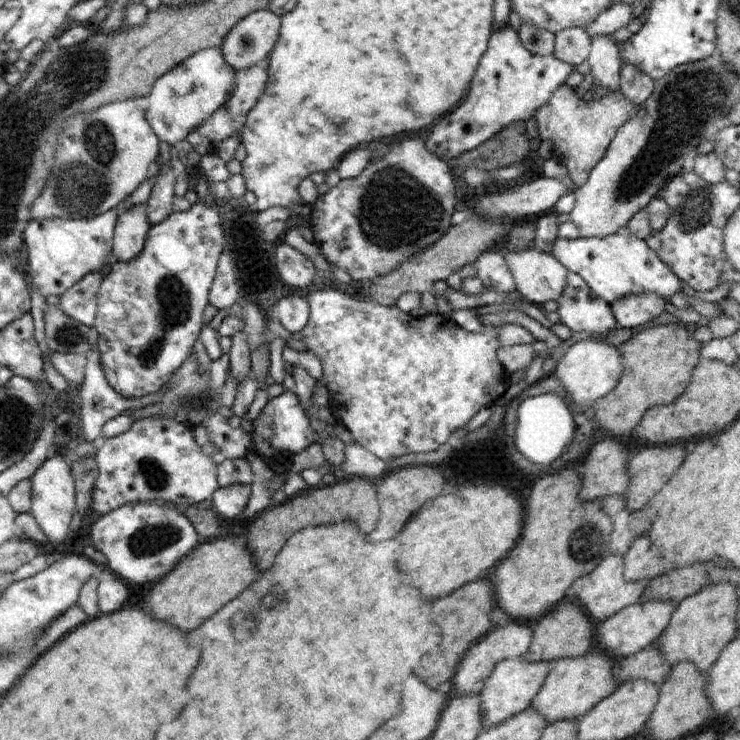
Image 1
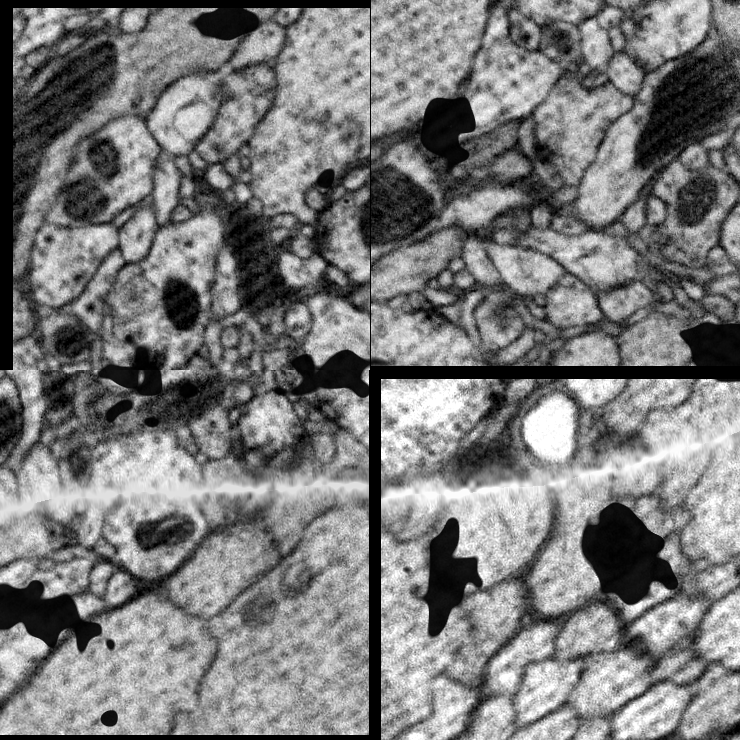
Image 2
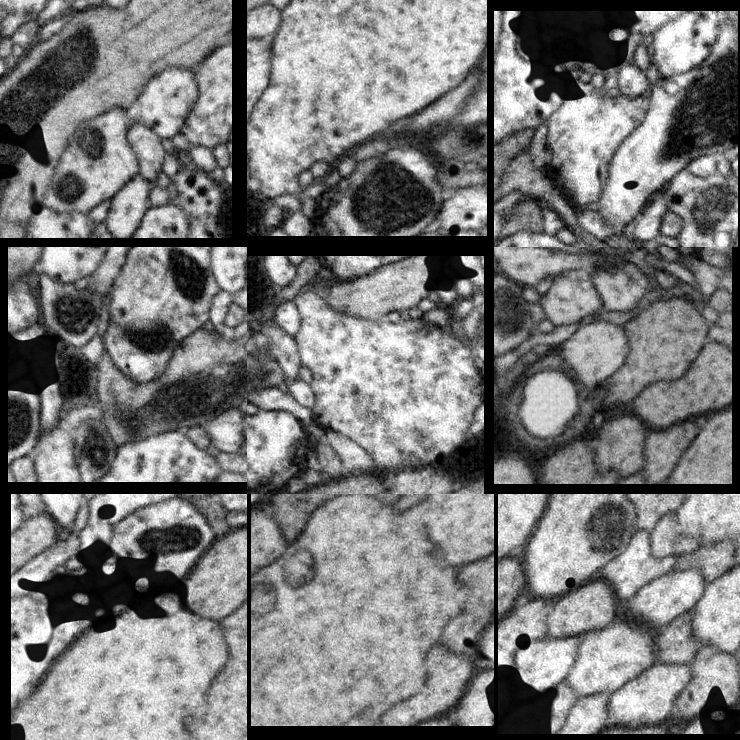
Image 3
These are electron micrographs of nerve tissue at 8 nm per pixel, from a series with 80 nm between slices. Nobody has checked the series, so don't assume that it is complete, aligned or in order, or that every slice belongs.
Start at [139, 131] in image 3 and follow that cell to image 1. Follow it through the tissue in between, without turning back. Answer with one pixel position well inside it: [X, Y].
[160, 206]

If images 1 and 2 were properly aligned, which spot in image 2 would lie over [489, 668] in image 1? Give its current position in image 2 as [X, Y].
[509, 675]

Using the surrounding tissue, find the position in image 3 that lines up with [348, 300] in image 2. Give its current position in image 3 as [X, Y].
[336, 300]

